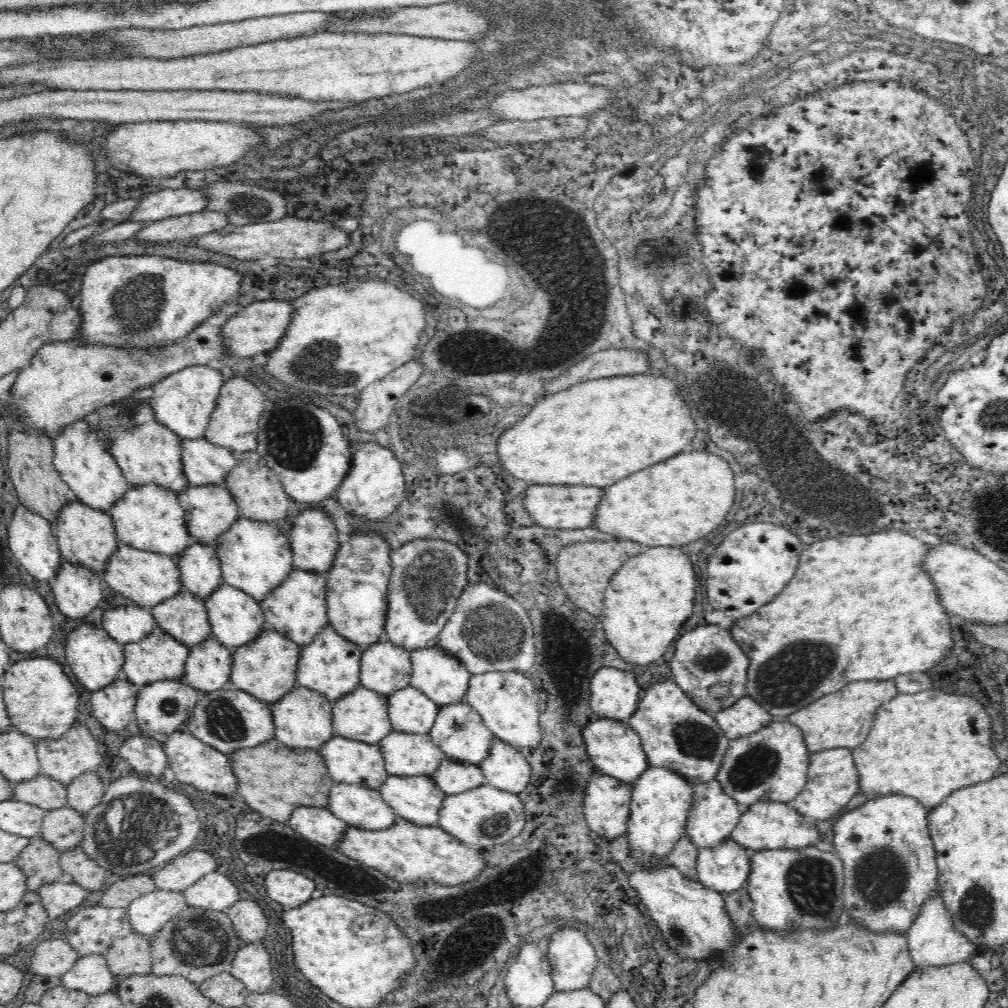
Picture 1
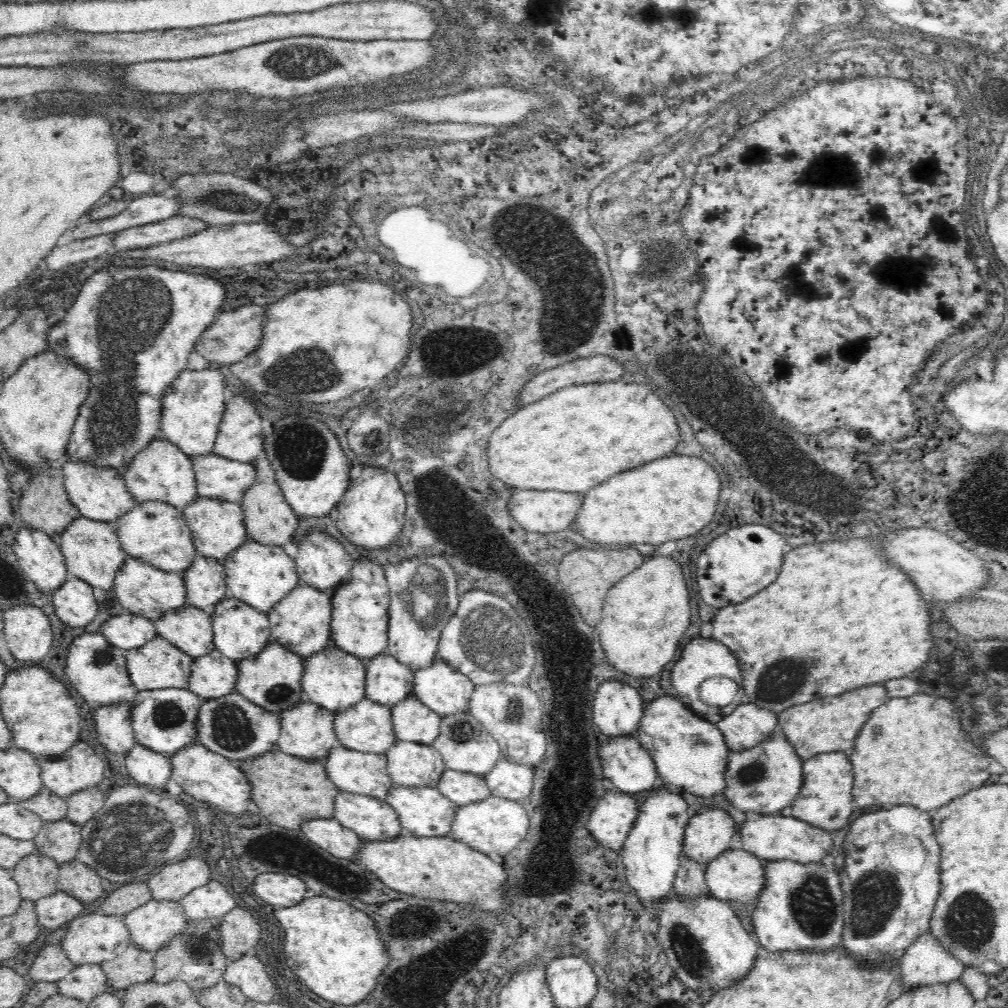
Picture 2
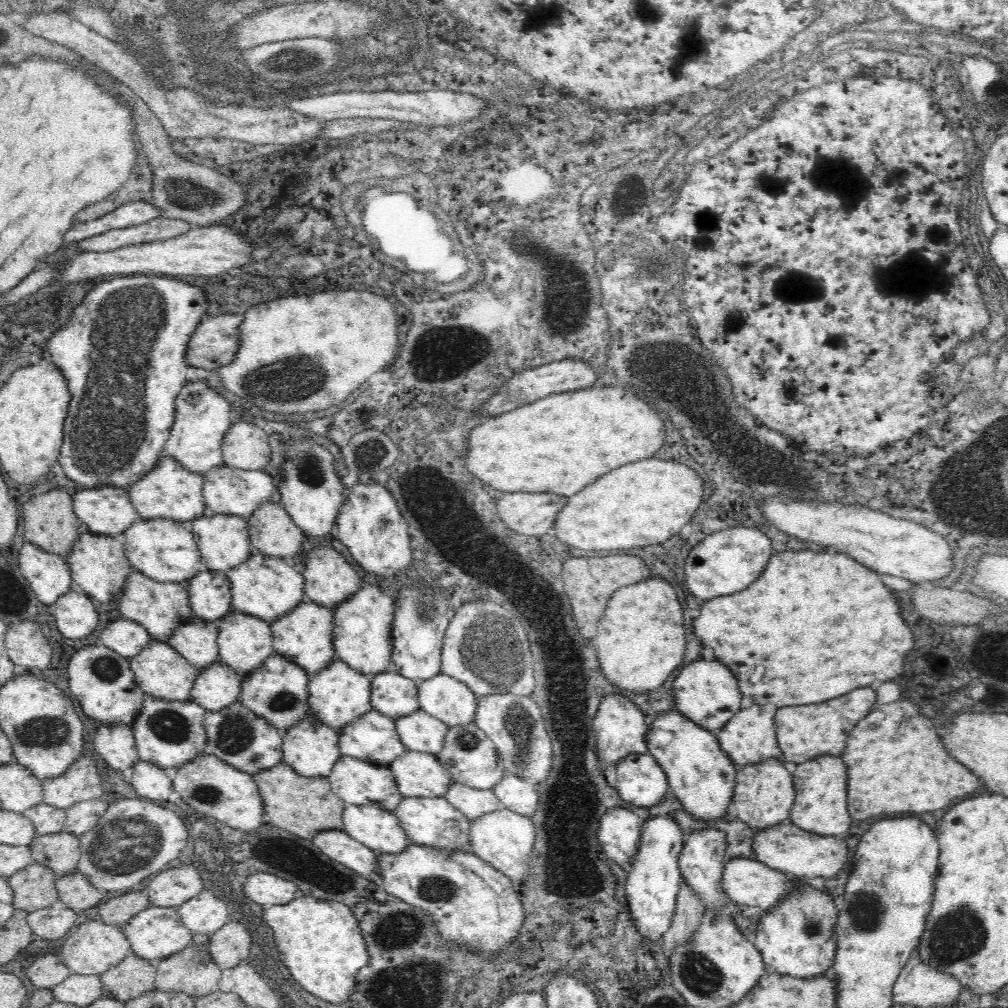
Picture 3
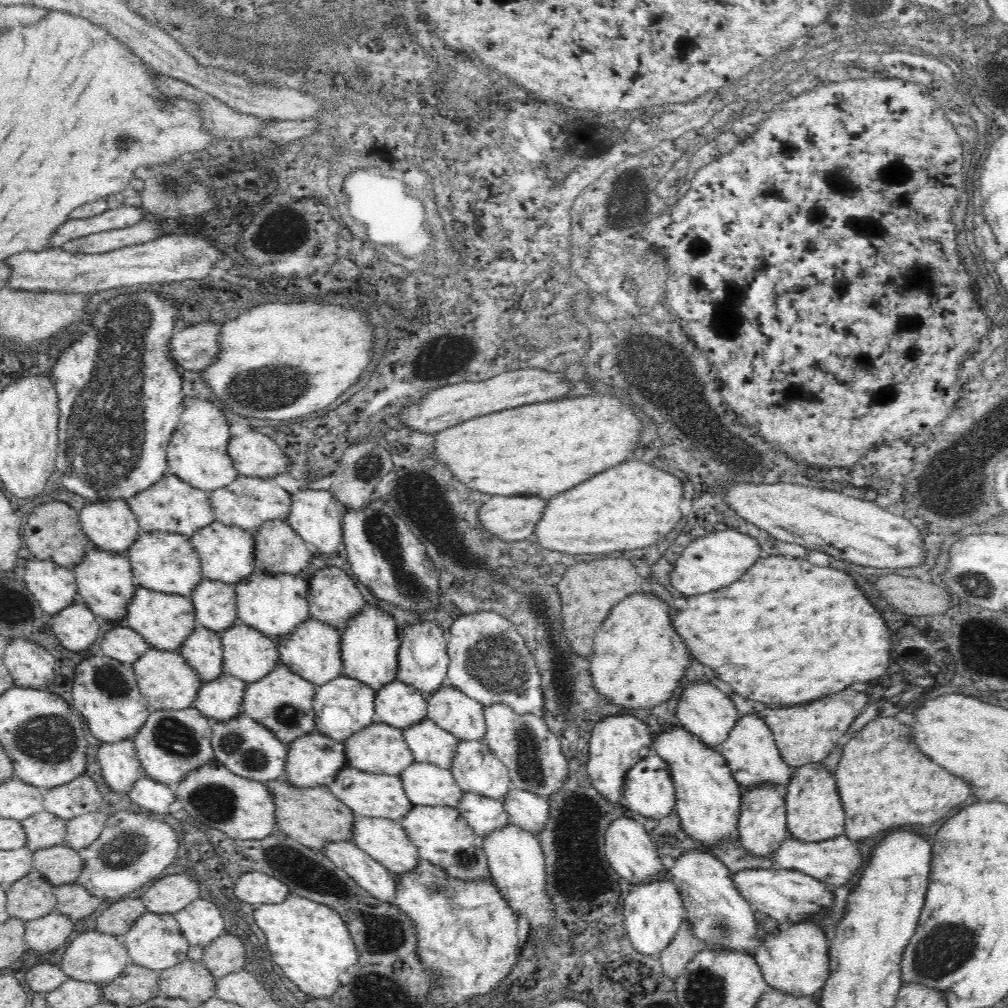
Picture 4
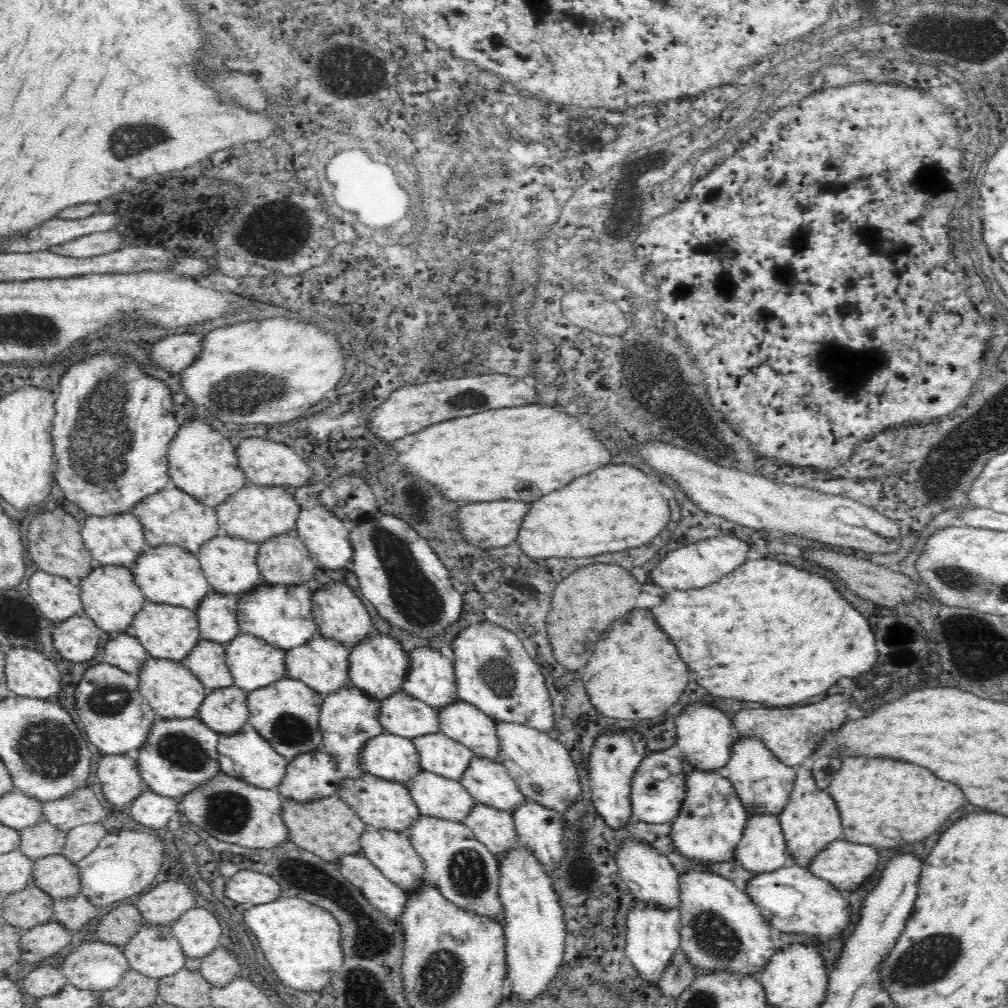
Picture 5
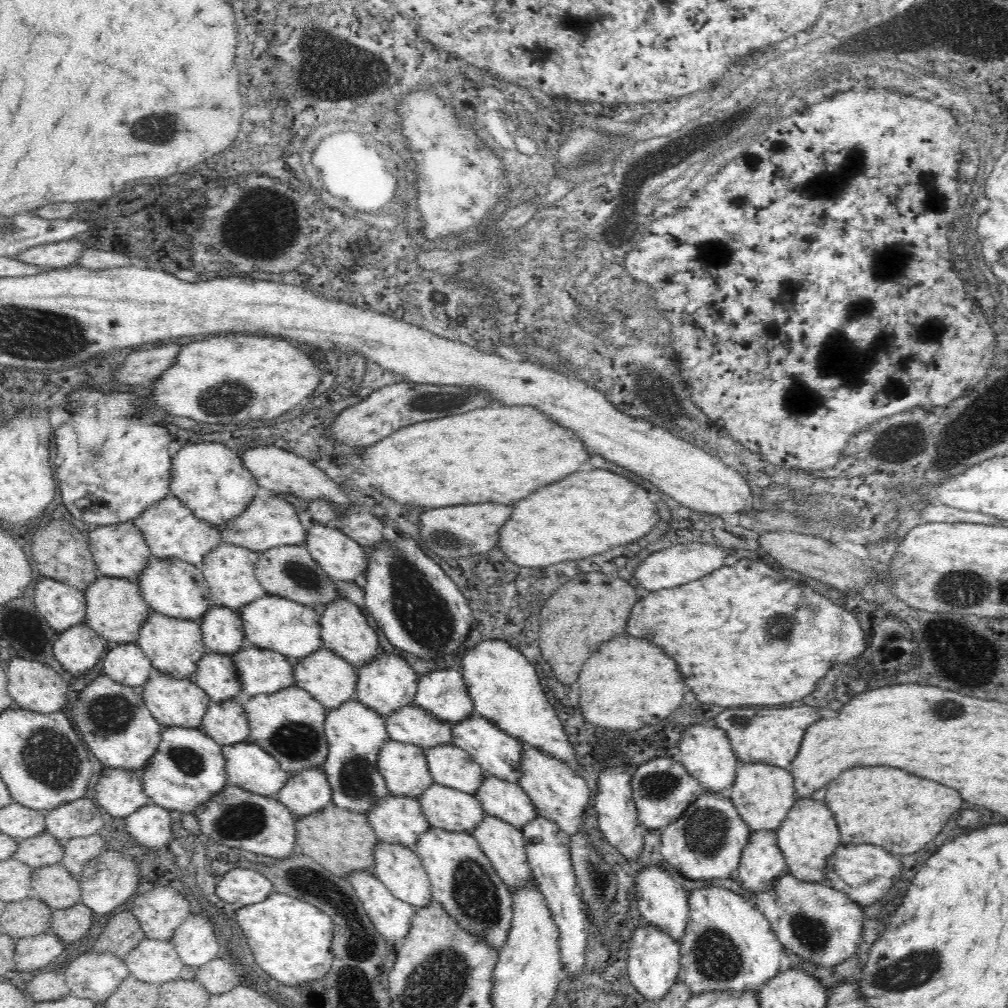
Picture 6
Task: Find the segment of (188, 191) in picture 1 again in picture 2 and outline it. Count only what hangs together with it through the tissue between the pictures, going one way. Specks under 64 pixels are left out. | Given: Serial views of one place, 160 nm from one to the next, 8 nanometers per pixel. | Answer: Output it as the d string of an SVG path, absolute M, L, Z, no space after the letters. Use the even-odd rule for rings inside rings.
M162 194L142 196L128 203L126 210L116 214L116 216L89 222L84 226L80 225L78 228L74 228L72 230L74 240L160 222L171 216L178 215L178 210L180 210L179 200L175 196L168 198Z

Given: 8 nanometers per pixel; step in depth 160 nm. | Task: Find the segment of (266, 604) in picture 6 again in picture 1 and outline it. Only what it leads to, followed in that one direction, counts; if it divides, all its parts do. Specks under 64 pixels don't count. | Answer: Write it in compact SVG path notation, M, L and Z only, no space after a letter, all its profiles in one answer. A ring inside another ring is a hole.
M240 517L216 540L216 551L222 567L222 582L262 602L279 588L293 570L293 554L289 539L276 524Z

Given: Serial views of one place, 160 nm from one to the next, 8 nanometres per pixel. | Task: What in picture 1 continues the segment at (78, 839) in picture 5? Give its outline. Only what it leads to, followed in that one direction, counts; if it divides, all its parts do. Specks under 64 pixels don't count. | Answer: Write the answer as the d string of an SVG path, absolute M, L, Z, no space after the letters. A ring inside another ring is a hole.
M96 770L84 772L72 784L67 786L67 806L76 809L80 814L88 814L97 804L100 804L104 793L104 784Z

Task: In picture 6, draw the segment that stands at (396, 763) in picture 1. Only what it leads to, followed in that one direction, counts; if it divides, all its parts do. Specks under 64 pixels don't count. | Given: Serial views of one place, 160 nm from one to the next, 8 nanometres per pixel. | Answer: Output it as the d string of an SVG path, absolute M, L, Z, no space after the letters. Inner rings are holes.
M432 784L418 798L430 826L472 835L485 812L475 795Z

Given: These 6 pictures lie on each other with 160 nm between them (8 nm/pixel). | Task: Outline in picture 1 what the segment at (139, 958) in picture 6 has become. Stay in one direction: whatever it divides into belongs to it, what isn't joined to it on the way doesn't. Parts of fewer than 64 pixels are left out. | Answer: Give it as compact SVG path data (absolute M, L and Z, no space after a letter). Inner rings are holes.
M154 890L128 905L128 918L133 932L151 938L188 906L183 892Z

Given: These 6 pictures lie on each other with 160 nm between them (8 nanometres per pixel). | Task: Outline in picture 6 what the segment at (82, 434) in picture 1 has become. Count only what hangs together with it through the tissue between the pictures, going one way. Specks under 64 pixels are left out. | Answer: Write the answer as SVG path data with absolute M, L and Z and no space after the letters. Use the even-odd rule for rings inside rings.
M133 522L91 527L86 534L88 534L88 548L92 553L98 573L103 576L127 578L138 583L140 574L153 559L142 531Z

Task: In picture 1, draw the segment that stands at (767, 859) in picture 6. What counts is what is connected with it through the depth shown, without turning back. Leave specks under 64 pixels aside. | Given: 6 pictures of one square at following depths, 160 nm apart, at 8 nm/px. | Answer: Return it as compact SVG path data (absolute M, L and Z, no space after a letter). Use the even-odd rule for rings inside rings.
M784 718L776 719L758 732L729 740L716 779L723 791L743 809L764 801L789 803L807 783L810 755L802 730Z

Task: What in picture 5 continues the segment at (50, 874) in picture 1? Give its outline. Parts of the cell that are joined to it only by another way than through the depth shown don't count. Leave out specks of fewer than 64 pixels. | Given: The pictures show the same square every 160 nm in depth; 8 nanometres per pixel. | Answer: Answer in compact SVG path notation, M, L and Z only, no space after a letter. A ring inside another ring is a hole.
M32 881L24 890L4 897L3 918L6 925L24 931L51 921L55 900Z

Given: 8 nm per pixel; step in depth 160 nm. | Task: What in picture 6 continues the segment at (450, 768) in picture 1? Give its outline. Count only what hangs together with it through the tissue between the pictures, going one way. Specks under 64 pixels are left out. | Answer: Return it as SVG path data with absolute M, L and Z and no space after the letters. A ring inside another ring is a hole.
M485 814L472 835L478 841L484 854L490 859L497 875L507 884L511 893L518 892L520 888L524 888L532 880L533 872L528 864L526 843L520 828L516 828L495 816Z

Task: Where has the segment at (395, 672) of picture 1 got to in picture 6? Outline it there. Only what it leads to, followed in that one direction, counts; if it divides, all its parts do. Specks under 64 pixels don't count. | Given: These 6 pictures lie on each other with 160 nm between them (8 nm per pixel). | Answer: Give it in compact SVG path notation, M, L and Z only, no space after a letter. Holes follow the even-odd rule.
M406 704L385 717L390 741L414 744L420 748L452 745L452 725L424 708Z

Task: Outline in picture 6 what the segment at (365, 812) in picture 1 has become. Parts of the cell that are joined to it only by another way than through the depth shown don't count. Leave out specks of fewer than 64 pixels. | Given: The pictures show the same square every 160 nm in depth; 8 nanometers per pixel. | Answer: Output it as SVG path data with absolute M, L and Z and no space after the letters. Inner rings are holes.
M378 842L376 848L374 848L374 867L372 872L396 898L412 906L420 909L422 906L428 906L432 901L429 876L422 866L420 857L413 848L406 848L401 844Z

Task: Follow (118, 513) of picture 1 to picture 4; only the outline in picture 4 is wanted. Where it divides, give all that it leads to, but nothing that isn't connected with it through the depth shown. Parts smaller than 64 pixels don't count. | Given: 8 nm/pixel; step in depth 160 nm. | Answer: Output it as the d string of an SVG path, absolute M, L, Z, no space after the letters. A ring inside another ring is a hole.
M178 532L141 533L136 542L128 548L136 586L168 595L191 596L203 579L198 551L189 536Z

